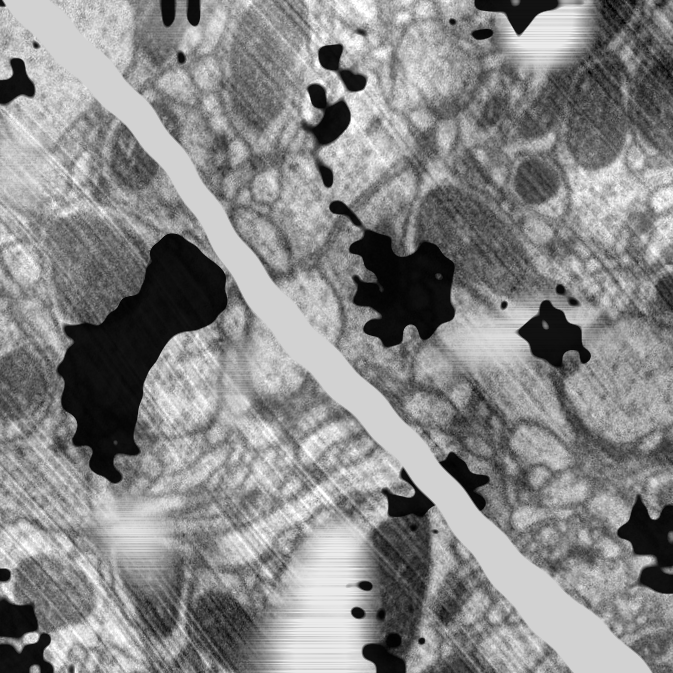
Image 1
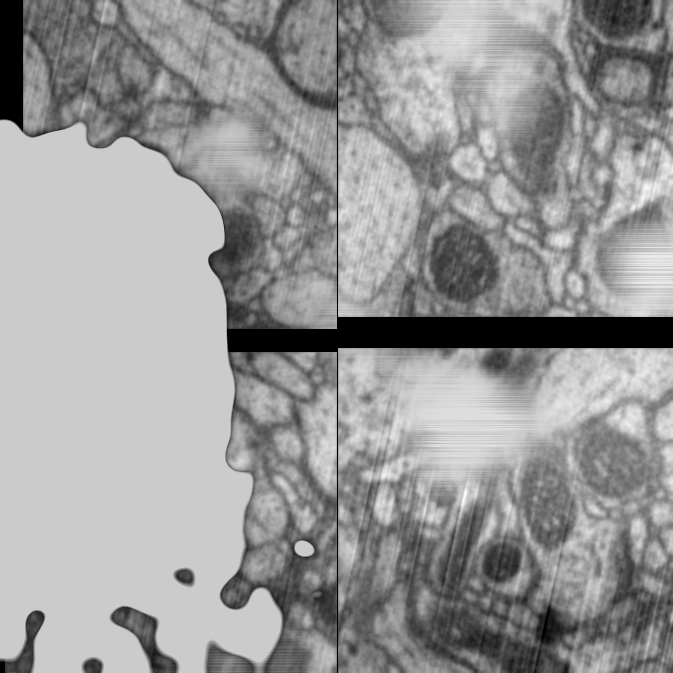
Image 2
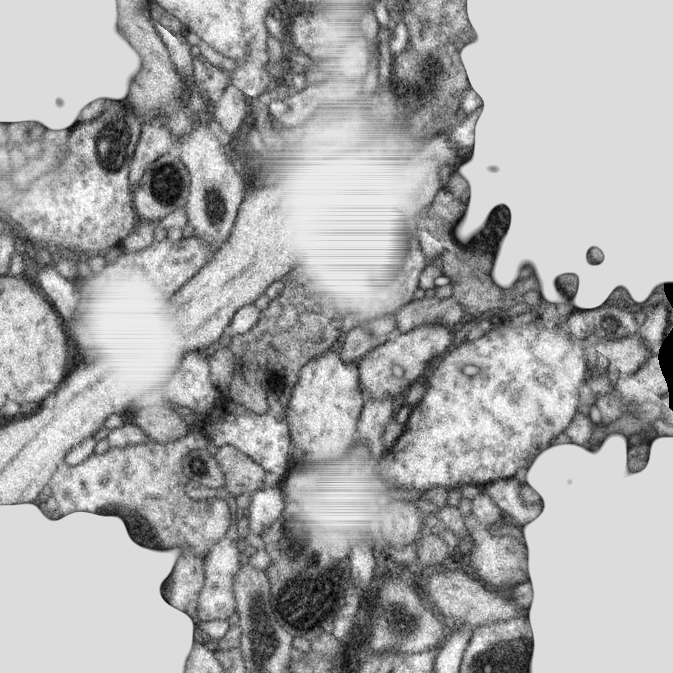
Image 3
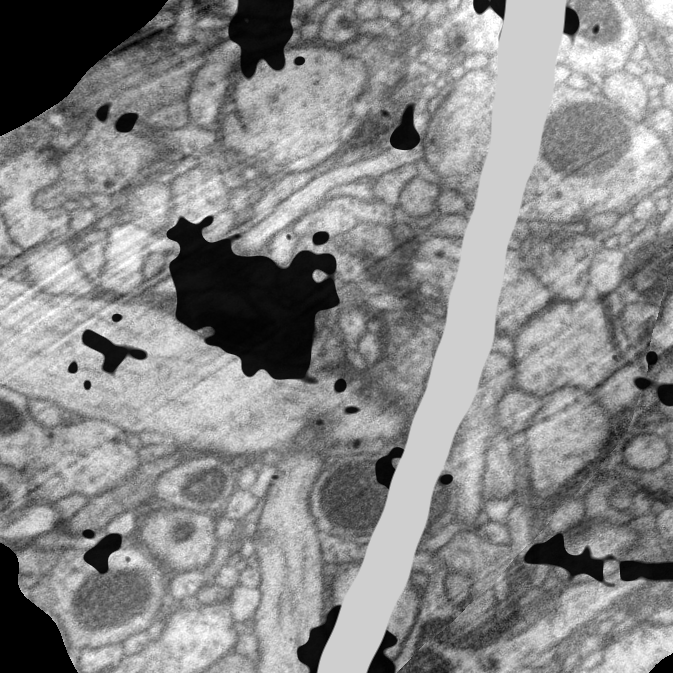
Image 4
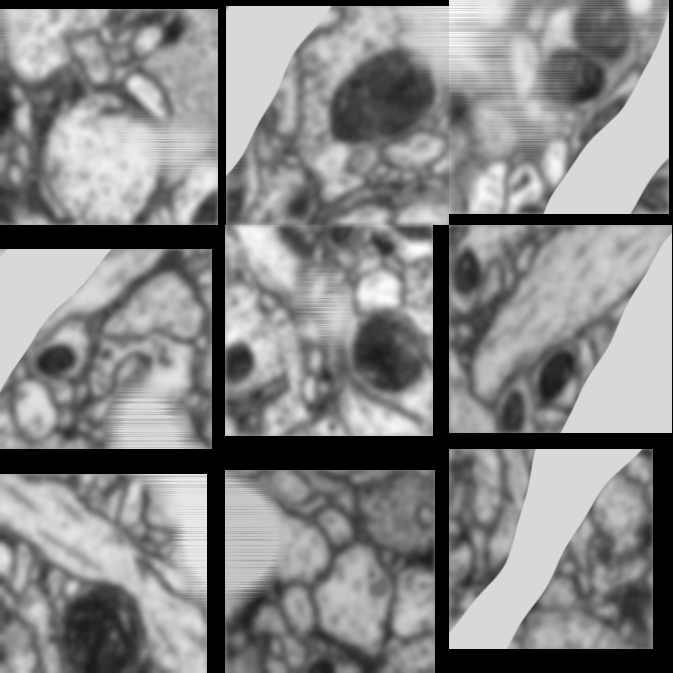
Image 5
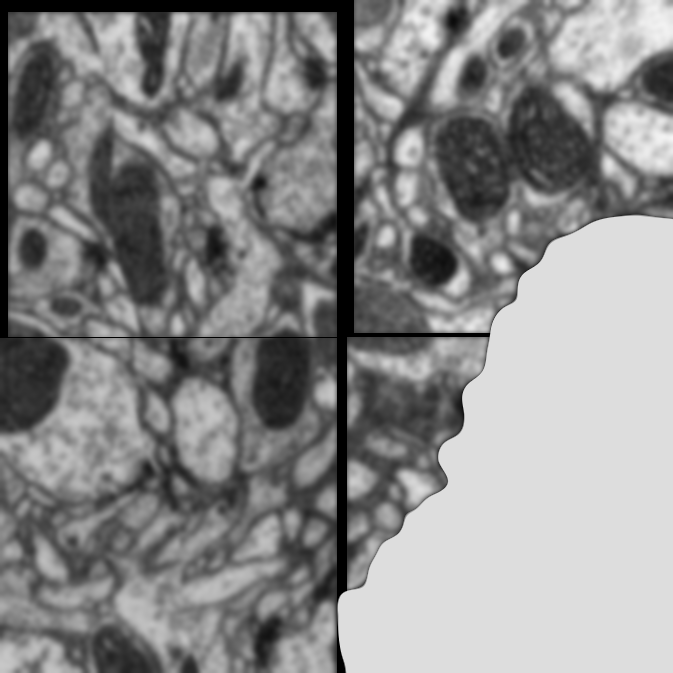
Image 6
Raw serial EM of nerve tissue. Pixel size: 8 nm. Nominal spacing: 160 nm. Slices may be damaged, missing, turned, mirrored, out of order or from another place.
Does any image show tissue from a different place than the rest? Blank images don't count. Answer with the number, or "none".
none

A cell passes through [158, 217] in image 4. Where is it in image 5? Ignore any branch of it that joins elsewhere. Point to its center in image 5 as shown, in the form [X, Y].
[37, 21]

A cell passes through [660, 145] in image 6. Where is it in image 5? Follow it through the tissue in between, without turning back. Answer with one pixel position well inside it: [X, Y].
[164, 302]

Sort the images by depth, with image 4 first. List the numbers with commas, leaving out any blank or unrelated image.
4, 5, 3, 2, 1, 6

